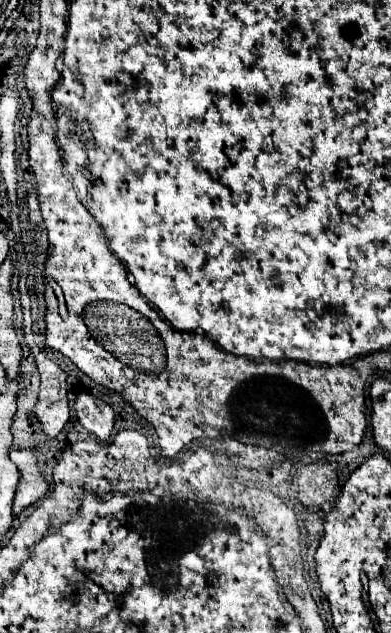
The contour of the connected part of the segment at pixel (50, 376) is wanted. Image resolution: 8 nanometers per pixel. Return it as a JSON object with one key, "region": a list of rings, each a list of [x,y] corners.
{"region":[[[33,346],[33,356],[41,378],[35,416],[47,438],[55,438],[69,420],[67,382],[65,382],[67,374],[53,360],[49,360],[37,346]]]}

